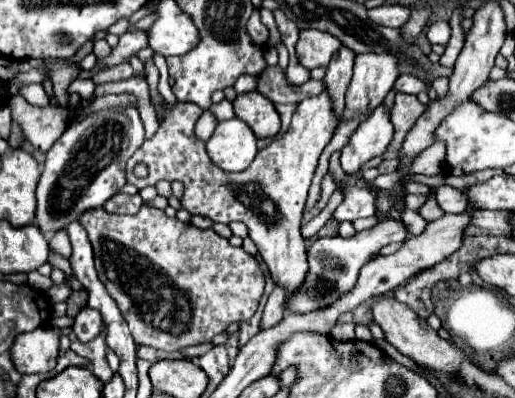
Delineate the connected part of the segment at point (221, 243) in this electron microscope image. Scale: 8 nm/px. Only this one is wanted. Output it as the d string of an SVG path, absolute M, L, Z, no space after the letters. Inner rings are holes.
M141 206L133 216L109 214L103 208L95 208L85 212L79 222L93 244L99 280L117 302L137 344L179 352L187 346L211 342L213 336L223 332L229 324L245 322L255 314L265 286L259 262L243 248L233 248L229 240L215 230L201 230L191 222L179 222L153 206Z

